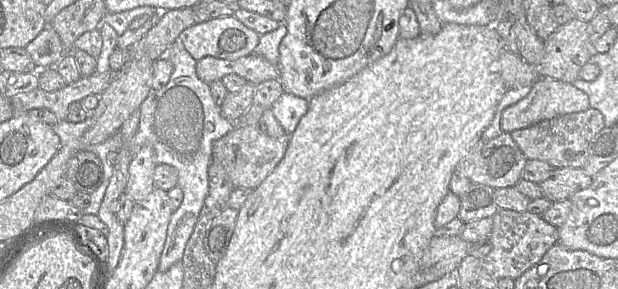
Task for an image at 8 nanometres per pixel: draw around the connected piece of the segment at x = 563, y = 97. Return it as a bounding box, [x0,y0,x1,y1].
[501,77,590,132]

